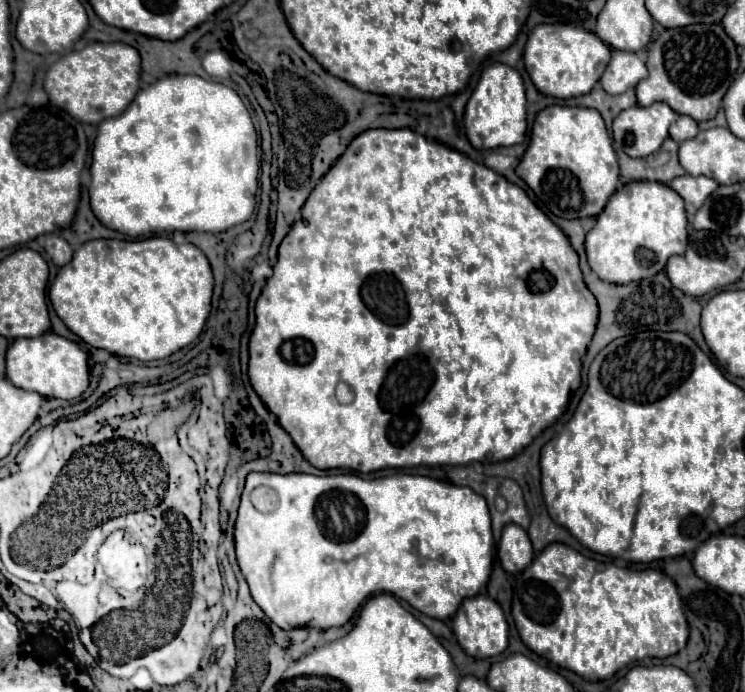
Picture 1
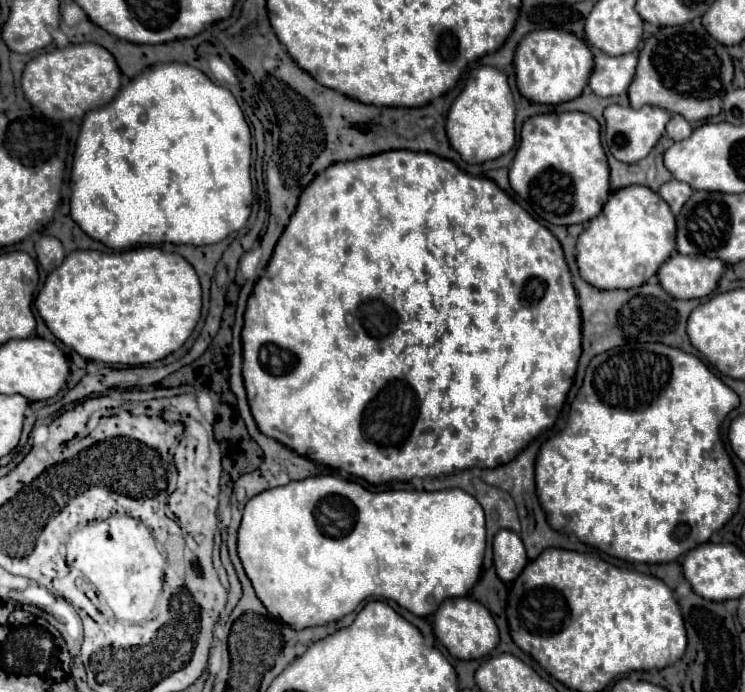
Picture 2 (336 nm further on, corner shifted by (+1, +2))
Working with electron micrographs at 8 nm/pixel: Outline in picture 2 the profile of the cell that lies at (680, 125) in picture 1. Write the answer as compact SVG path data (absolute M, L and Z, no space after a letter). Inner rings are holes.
M674 114L672 120L670 120L668 126L666 126L666 132L668 132L668 136L670 136L672 140L684 140L684 138L688 138L688 136L692 134L692 126L690 126L690 122L684 120L680 114Z

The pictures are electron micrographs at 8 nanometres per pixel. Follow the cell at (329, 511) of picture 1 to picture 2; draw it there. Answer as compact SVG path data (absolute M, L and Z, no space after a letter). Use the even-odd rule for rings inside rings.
M312 476L308 480L298 480L280 488L270 488L254 498L248 500L244 508L244 518L238 530L238 557L242 560L242 566L246 570L246 576L250 578L256 596L260 602L266 606L266 610L276 618L294 630L302 630L308 626L322 626L328 622L336 622L356 610L360 602L364 602L370 596L386 598L398 602L402 608L410 610L416 616L432 616L436 608L446 600L446 598L456 598L456 596L466 596L472 586L476 584L480 570L482 570L482 560L486 547L486 522L484 510L480 502L470 496L468 492L460 488L450 488L450 490L438 490L438 492L418 492L418 490L384 490L384 492L370 492L362 484L352 482L352 480L340 480L334 476Z

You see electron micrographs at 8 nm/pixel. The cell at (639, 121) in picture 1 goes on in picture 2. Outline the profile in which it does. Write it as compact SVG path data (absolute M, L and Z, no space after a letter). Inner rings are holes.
M612 104L604 110L606 118L606 144L612 156L620 162L638 162L648 156L648 152L654 148L654 144L664 136L664 128L670 122L670 112L658 106L644 106L644 108L624 108L618 104Z

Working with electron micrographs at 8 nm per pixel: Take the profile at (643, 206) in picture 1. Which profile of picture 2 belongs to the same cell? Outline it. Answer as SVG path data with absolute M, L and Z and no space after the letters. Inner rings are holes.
M626 186L610 194L602 212L580 234L576 262L580 276L600 288L638 288L654 276L660 264L676 248L676 218L660 194L646 186Z

